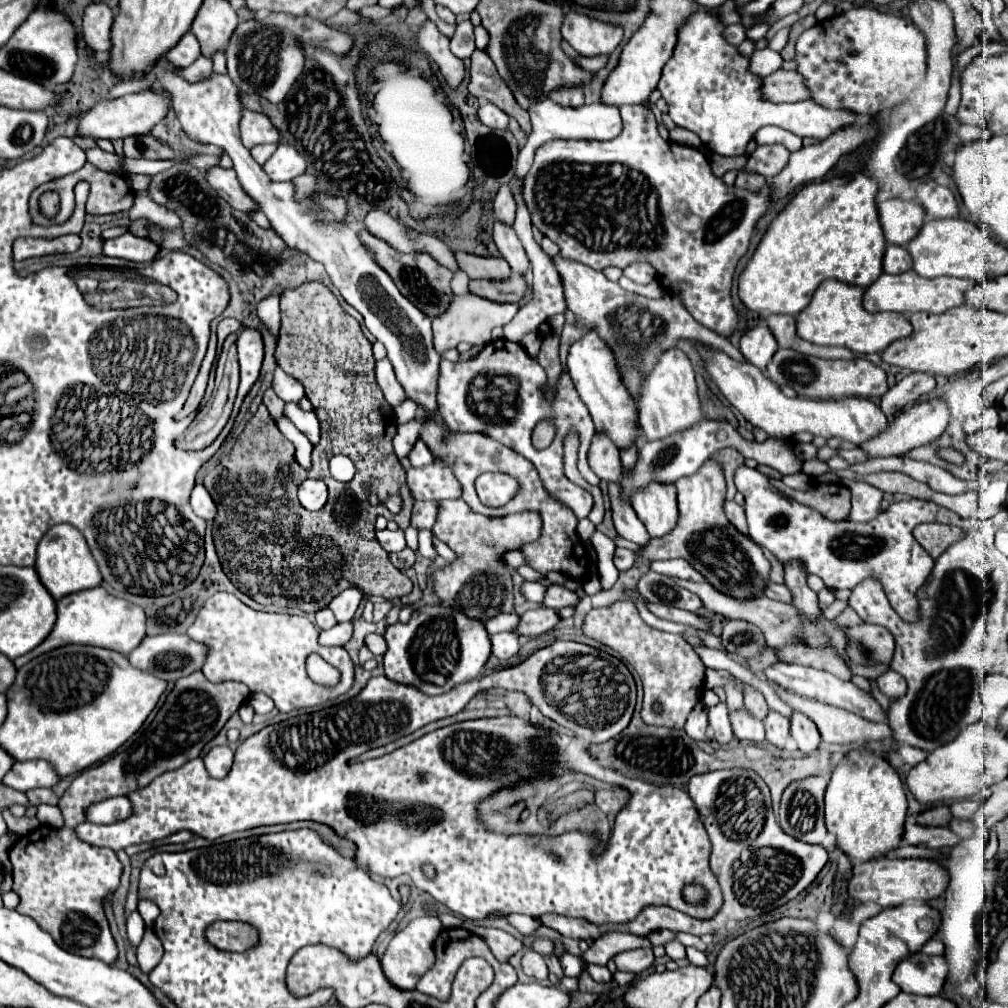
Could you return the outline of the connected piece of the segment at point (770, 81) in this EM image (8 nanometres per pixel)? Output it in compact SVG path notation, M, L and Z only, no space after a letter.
M777 70L763 80L763 96L771 102L799 102L809 98L809 88L799 72Z

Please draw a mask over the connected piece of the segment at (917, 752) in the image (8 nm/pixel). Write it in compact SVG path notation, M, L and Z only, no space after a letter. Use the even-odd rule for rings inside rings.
M907 744L899 746L897 752L911 766L915 766L915 764L919 764L919 762L923 762L927 758L927 752L921 752L921 748L913 748L913 746L907 746Z

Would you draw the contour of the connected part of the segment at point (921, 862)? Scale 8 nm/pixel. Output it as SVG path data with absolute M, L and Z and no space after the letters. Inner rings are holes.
M877 858L867 862L857 862L853 866L853 876L849 878L847 894L849 898L865 904L875 902L879 906L897 906L907 900L933 900L941 896L947 888L949 874L935 860L927 858Z

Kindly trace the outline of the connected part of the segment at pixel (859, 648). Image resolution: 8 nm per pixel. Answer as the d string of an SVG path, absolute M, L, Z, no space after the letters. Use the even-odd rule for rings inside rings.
M861 624L847 628L849 634L849 656L855 664L875 664L875 662L891 662L893 656L893 634L889 634L883 626Z

